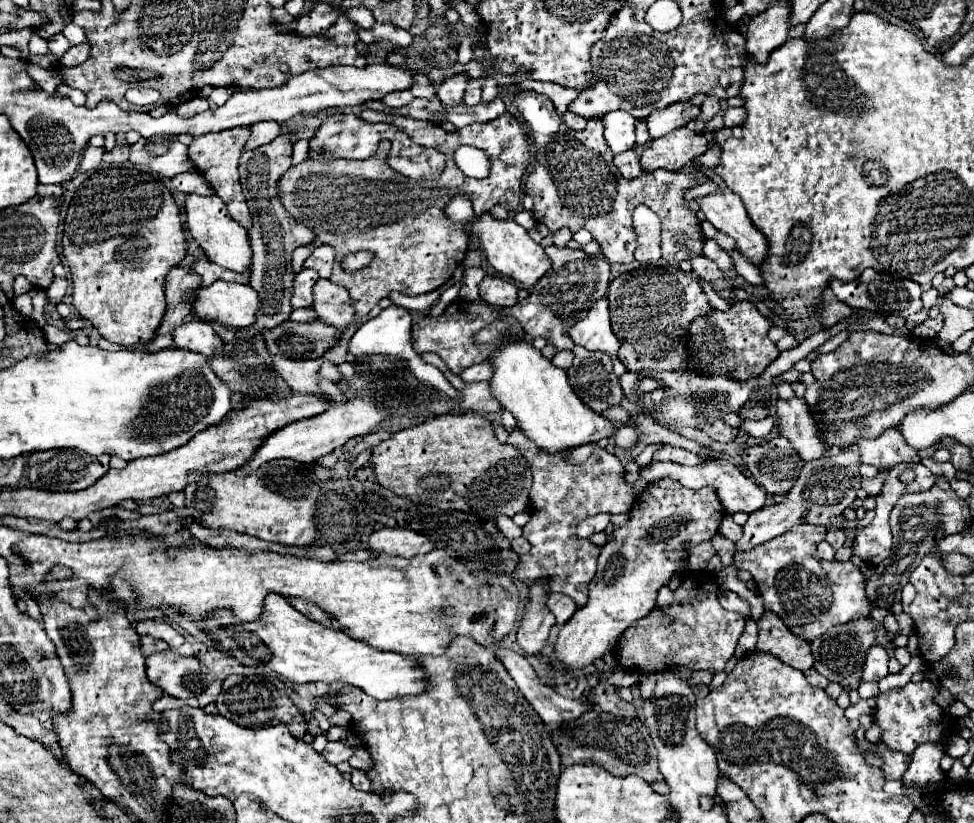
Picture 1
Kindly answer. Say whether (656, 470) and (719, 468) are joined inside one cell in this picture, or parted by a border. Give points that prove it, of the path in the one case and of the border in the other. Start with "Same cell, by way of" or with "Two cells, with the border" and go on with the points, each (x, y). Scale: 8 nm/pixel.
Same cell, by way of (671, 469)

